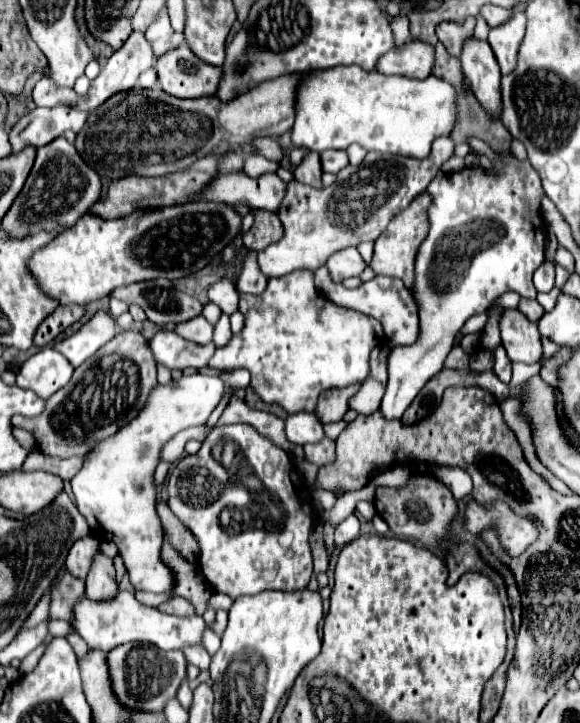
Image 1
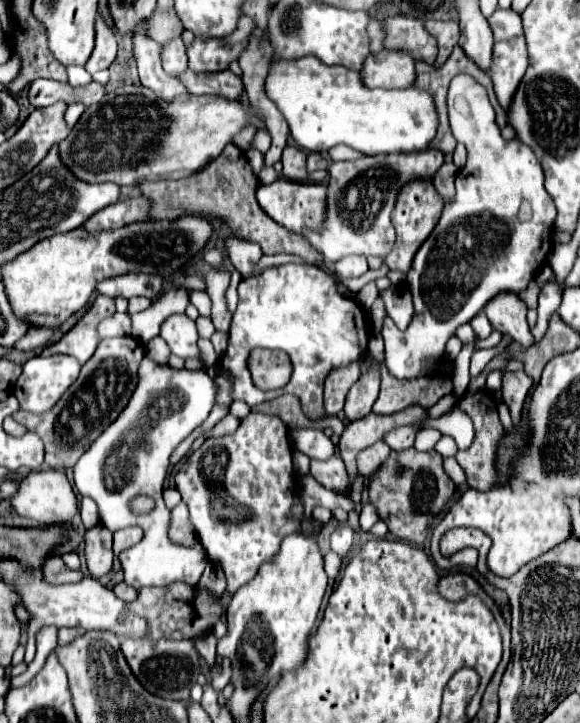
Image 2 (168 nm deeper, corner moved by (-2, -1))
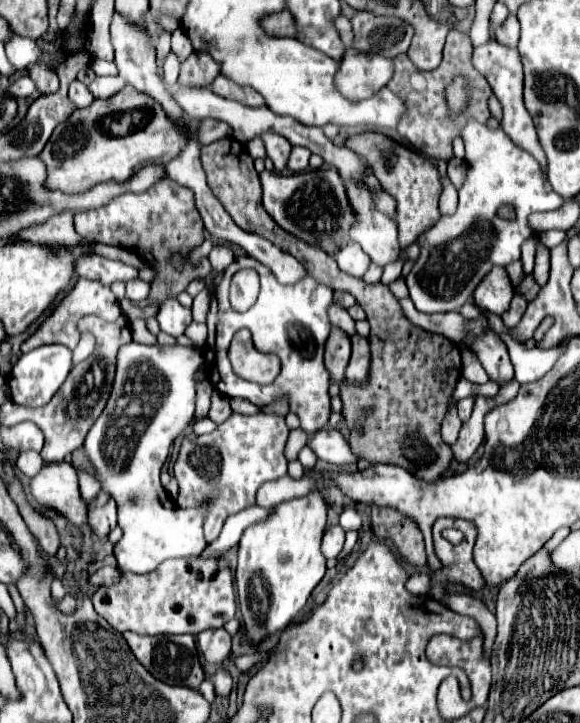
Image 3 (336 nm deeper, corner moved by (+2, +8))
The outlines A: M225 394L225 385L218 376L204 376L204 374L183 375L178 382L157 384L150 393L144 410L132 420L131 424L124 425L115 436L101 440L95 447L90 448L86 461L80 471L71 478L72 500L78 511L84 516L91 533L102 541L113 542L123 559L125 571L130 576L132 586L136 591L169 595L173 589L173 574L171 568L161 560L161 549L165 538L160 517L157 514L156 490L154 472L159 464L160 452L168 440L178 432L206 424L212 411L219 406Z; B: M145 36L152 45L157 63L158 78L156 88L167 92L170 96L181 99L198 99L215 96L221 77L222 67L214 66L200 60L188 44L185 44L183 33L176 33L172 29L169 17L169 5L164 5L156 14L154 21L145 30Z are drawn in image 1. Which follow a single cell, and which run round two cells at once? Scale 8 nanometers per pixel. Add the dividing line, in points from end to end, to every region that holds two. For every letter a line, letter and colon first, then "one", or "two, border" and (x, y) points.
A: one
B: two, border (184, 43), (182, 42), (166, 51), (157, 59)

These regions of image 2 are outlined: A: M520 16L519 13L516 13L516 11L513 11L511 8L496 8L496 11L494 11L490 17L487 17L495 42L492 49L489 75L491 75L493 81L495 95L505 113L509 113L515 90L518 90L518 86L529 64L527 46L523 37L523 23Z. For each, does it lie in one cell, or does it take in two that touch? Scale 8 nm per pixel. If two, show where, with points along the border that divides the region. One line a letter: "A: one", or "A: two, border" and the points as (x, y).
A: two, border (522, 37), (518, 36), (495, 42)

